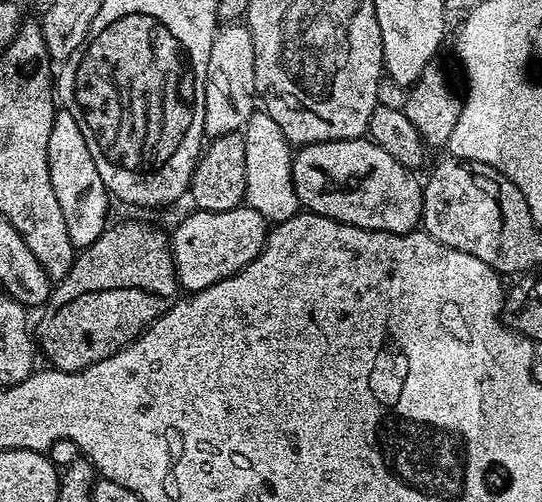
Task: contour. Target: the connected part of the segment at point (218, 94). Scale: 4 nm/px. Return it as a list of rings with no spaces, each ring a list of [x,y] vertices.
[[[223,25],[214,35],[212,52],[208,52],[208,72],[204,80],[204,135],[213,140],[225,134],[237,134],[255,111],[254,45],[249,25]]]

